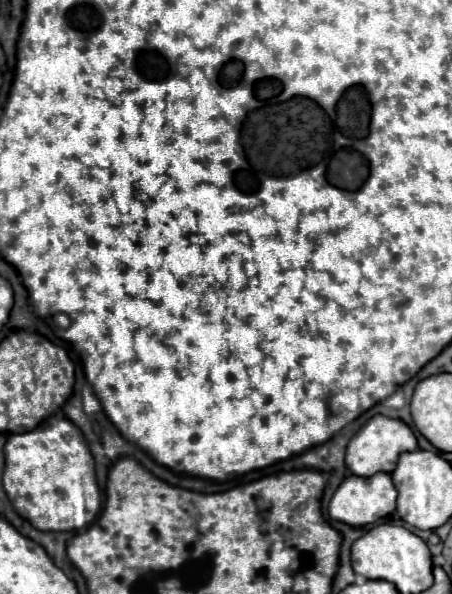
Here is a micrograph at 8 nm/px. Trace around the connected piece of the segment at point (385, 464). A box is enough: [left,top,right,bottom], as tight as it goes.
[345,414,417,478]

